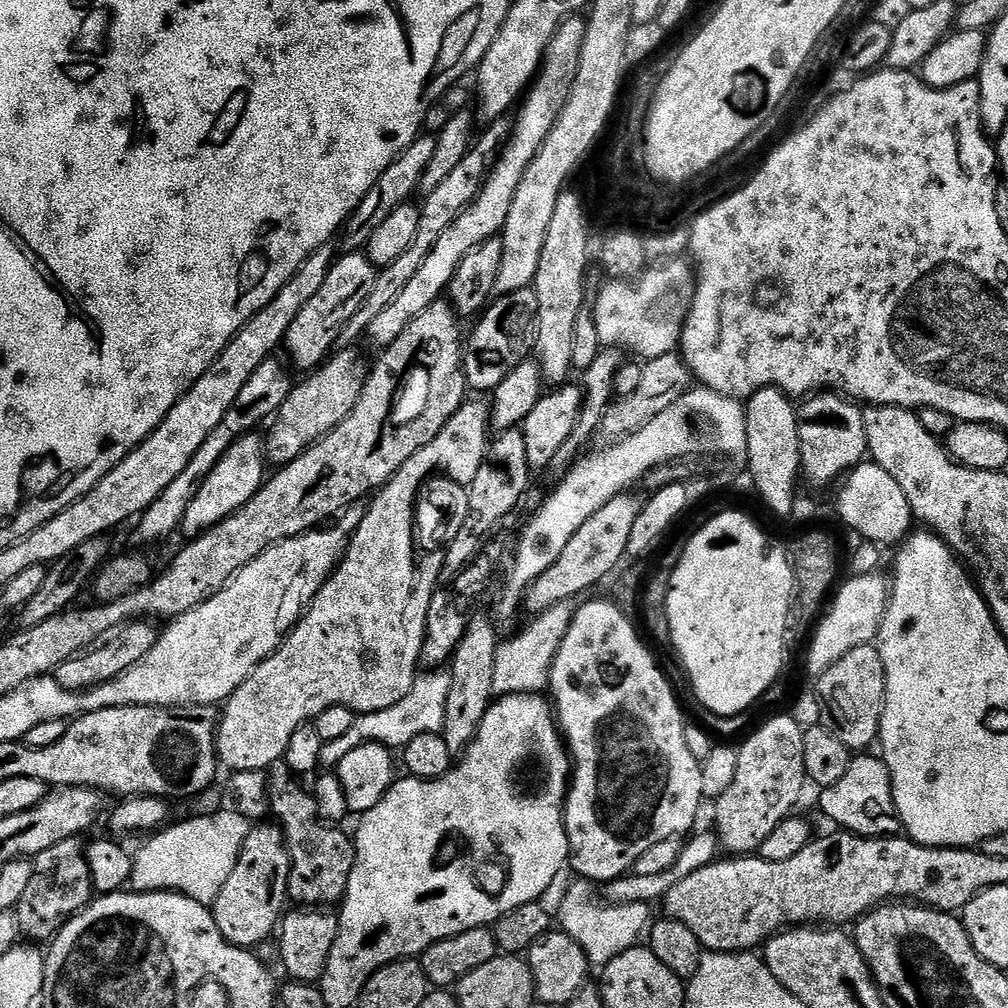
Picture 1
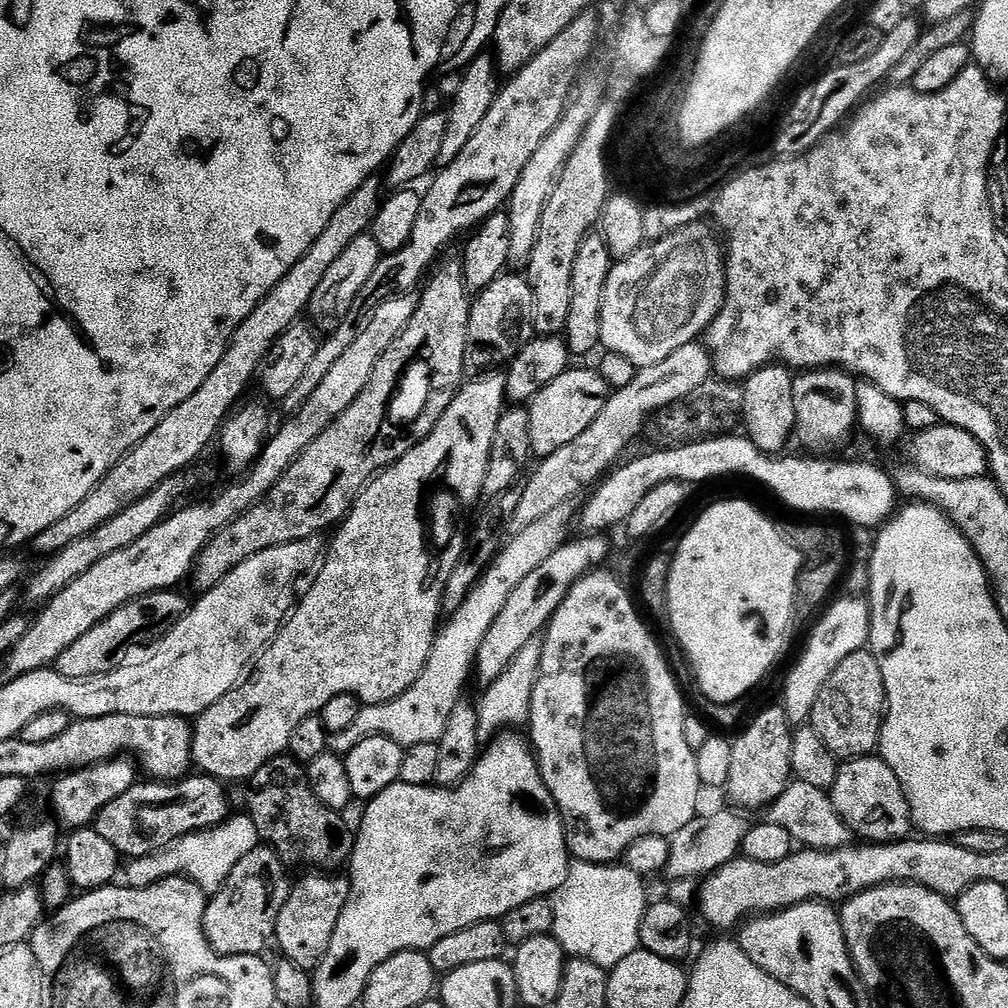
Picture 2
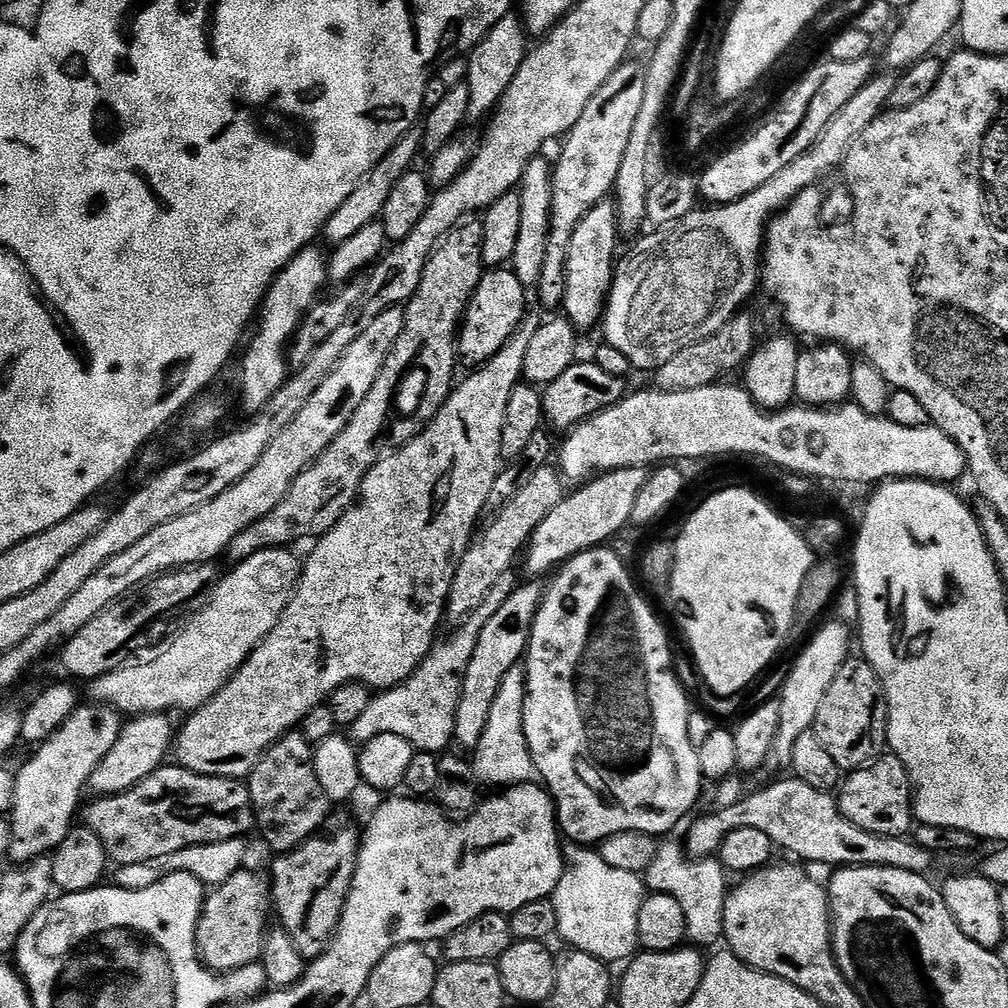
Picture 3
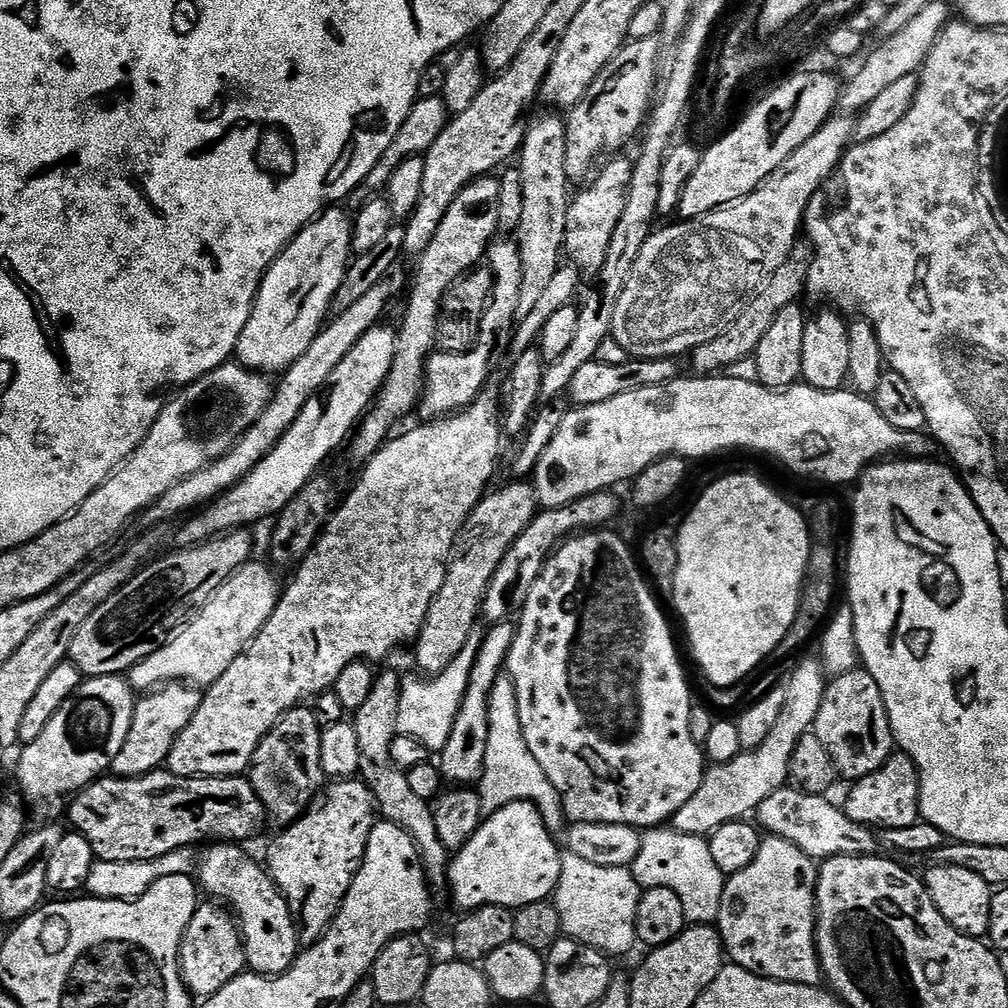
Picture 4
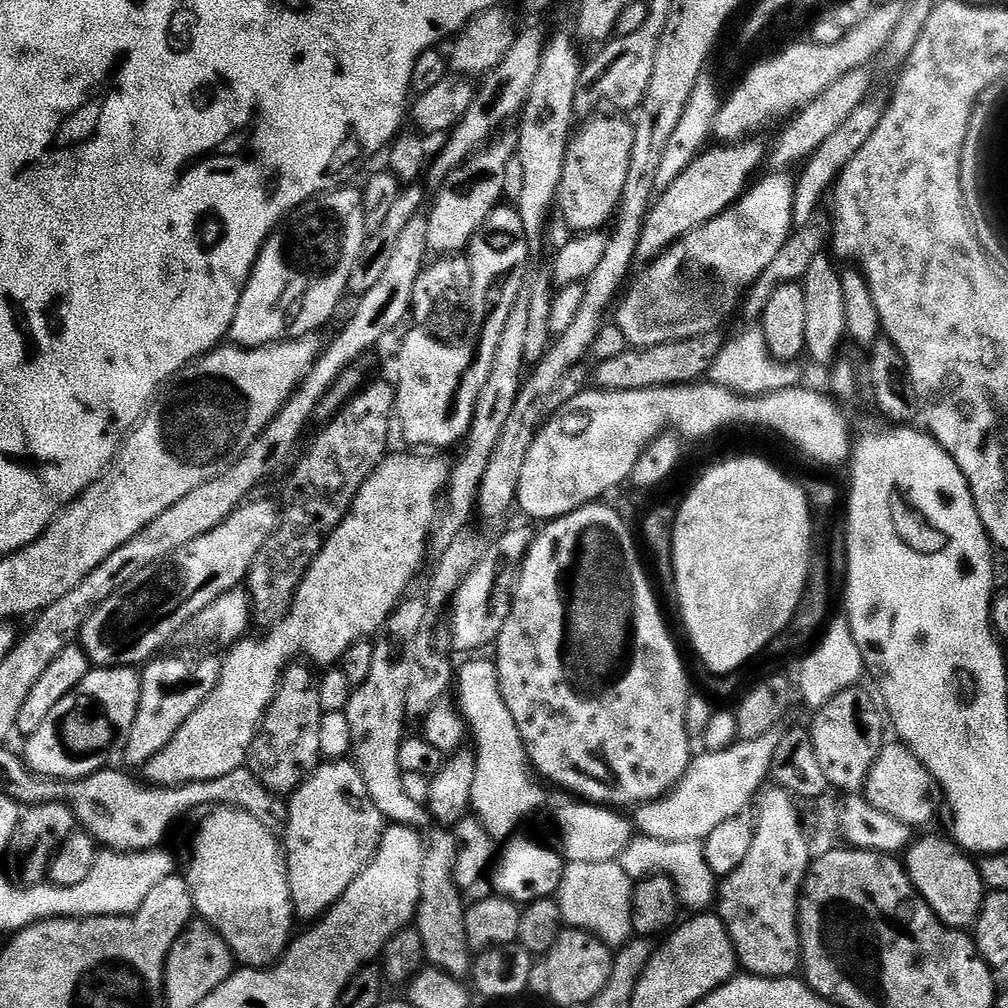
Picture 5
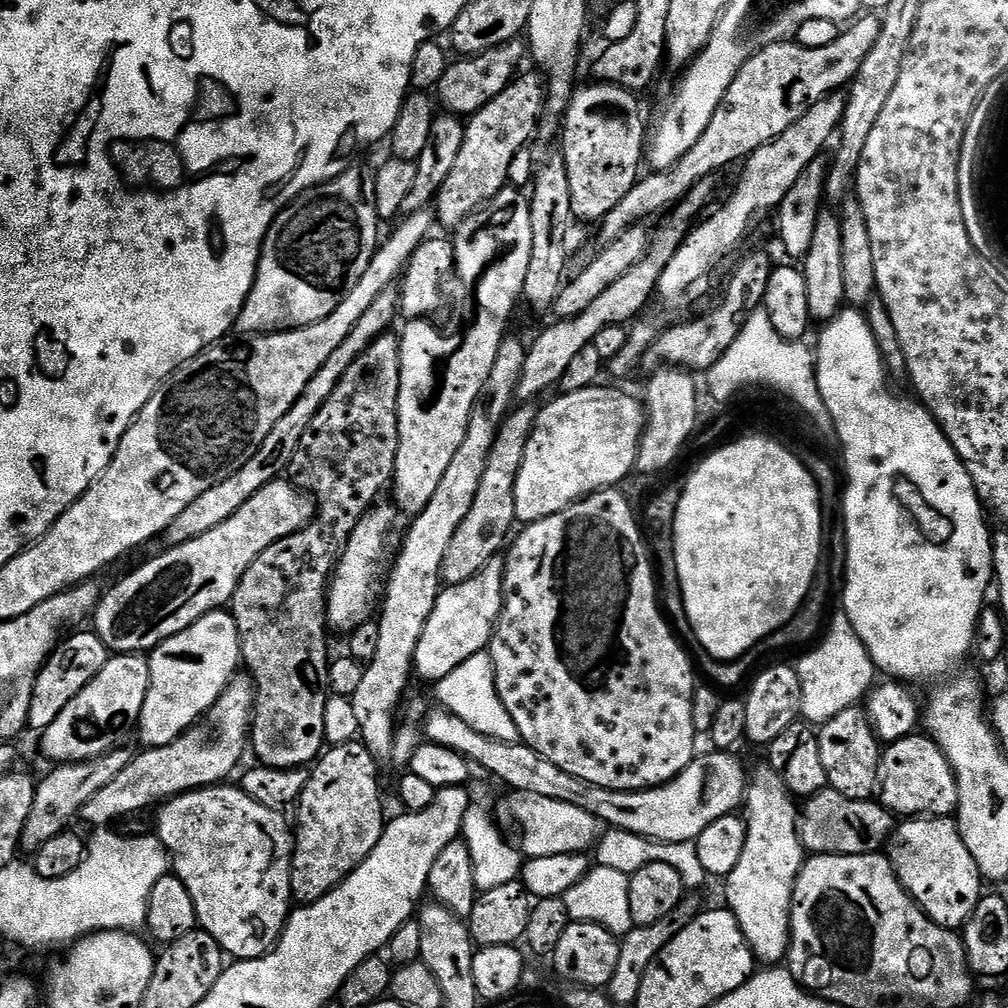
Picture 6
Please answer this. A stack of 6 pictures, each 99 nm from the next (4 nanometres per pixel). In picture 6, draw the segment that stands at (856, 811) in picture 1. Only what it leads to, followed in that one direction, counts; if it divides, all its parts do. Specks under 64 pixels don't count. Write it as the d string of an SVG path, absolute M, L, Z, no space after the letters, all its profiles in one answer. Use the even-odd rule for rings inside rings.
M909 734L891 741L880 757L878 800L896 818L948 818L960 807L958 782L946 754L927 735Z

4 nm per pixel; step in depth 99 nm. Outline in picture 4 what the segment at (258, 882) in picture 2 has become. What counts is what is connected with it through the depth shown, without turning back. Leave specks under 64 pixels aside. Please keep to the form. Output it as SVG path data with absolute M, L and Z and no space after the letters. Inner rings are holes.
M201 903L197 907L180 943L180 972L184 976L184 984L189 993L196 998L218 994L222 986L245 975L248 968L244 938L240 934L240 925L236 923L235 915L219 903L208 903L212 904Z

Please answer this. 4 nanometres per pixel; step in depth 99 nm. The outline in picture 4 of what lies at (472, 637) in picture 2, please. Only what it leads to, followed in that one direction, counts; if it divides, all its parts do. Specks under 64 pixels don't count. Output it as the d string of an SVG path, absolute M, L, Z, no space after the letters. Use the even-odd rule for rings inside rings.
M469 646L458 654L458 658L454 658L454 662L450 662L450 666L446 666L446 670L442 670L442 674L431 678L405 675L400 685L397 733L414 738L414 742L427 748L429 753L439 754L450 738L450 730L454 730L454 718L458 718L475 657L476 648Z

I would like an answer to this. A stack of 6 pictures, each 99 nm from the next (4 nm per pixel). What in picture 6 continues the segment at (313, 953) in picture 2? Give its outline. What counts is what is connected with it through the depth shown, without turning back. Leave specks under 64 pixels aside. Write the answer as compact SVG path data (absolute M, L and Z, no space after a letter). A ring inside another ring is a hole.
M353 742L350 744L337 744L329 747L327 751L321 755L320 759L315 764L311 765L308 772L308 781L300 795L300 803L298 805L298 821L300 825L295 825L294 828L294 847L292 850L292 894L295 903L300 906L307 906L318 902L325 896L327 892L333 892L348 875L354 871L360 863L368 857L374 850L374 846L378 846L378 842L384 833L384 826L386 823L386 815L384 816L384 800L380 797L380 784L376 781L376 768L378 768L378 761L370 754L370 750L366 750L366 746L362 742Z

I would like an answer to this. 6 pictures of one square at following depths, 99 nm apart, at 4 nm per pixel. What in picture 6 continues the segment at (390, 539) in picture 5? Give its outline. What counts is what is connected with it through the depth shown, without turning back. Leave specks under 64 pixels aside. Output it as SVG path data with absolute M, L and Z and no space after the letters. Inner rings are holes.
M377 503L368 509L354 528L354 534L346 542L344 552L328 581L328 627L343 634L350 634L367 620L373 619L381 603L386 587L386 564L384 555L388 552L388 535L392 532L394 508L391 503ZM244 674L237 675L232 681L228 684L228 689L224 691L220 697L218 698L218 702L215 704L212 709L209 710L206 723L208 723L208 728L200 728L201 726L193 726L188 729L188 731L183 732L182 735L177 738L174 742L170 742L166 746L162 746L161 748L144 748L140 750L140 753L137 751L135 755L133 755L132 761L128 763L126 766L126 770L122 770L122 774L118 774L118 778L114 778L114 782L110 782L110 786L102 786L102 790L98 790L94 794L94 798L90 798L90 802L86 802L86 806L84 807L84 811L82 813L82 820L85 820L88 824L93 824L93 829L96 830L104 830L109 826L115 825L112 824L115 820L120 820L123 816L132 816L135 812L140 812L143 808L148 808L153 804L153 806L159 806L169 800L172 799L173 796L180 796L183 792L191 792L198 788L206 788L209 786L219 785L221 782L227 781L224 780L228 775L231 774L232 771L235 770L236 767L240 764L240 759L243 758L244 752L246 756L246 749L250 744L250 729L252 726L252 709L256 702L256 689L249 677Z

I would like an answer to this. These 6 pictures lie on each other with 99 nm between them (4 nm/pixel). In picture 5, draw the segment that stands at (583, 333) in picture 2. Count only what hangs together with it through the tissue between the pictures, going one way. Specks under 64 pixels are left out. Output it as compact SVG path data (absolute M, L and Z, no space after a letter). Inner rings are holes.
M596 114L585 119L575 129L572 141L568 143L566 162L562 170L562 182L558 197L558 212L564 215L564 220L573 229L573 233L599 232L605 226L613 223L616 210L620 206L622 190L626 186L626 174L630 171L630 154L634 151L633 121L623 120L620 114Z

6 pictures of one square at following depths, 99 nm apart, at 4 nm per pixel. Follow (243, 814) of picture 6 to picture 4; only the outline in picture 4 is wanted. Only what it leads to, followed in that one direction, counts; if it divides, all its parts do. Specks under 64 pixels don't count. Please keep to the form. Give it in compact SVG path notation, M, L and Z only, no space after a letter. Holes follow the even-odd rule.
M216 842L211 845L208 852L208 861L201 863L198 868L198 884L201 889L209 892L209 897L223 902L236 917L236 923L240 925L240 934L244 938L244 949L248 959L248 968L257 976L280 976L288 972L290 966L296 960L302 945L296 939L294 922L288 909L286 898L278 890L278 886L272 880L267 867L260 864L248 852L243 852L241 845L236 842Z

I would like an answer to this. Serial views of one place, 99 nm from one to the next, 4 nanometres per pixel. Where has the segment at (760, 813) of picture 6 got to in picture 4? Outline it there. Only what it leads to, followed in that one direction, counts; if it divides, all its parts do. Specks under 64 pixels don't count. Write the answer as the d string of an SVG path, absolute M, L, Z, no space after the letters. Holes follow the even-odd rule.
M765 835L760 842L758 858L754 858L746 870L738 870L724 881L721 910L715 923L727 959L754 974L765 976L767 980L817 987L822 980L820 959L816 953L817 875L817 861L802 854L794 842L786 842L781 836Z

